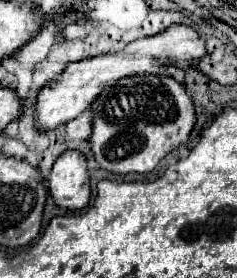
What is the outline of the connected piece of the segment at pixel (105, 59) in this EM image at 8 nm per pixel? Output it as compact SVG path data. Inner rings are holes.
M171 25L171 27L167 27L159 35L133 41L129 47L125 47L119 53L97 55L97 57L91 57L91 59L69 63L63 69L63 73L61 73L61 77L57 81L51 81L49 85L45 85L39 91L35 113L33 113L35 127L39 131L49 131L49 129L59 127L61 123L67 123L67 121L75 119L77 115L81 115L89 107L89 103L105 87L111 87L121 77L157 73L153 69L155 63L159 63L159 65L171 65L171 63L185 65L185 63L191 63L191 61L199 59L201 55L205 55L205 43L199 39L199 35L191 27L187 27L187 25Z

